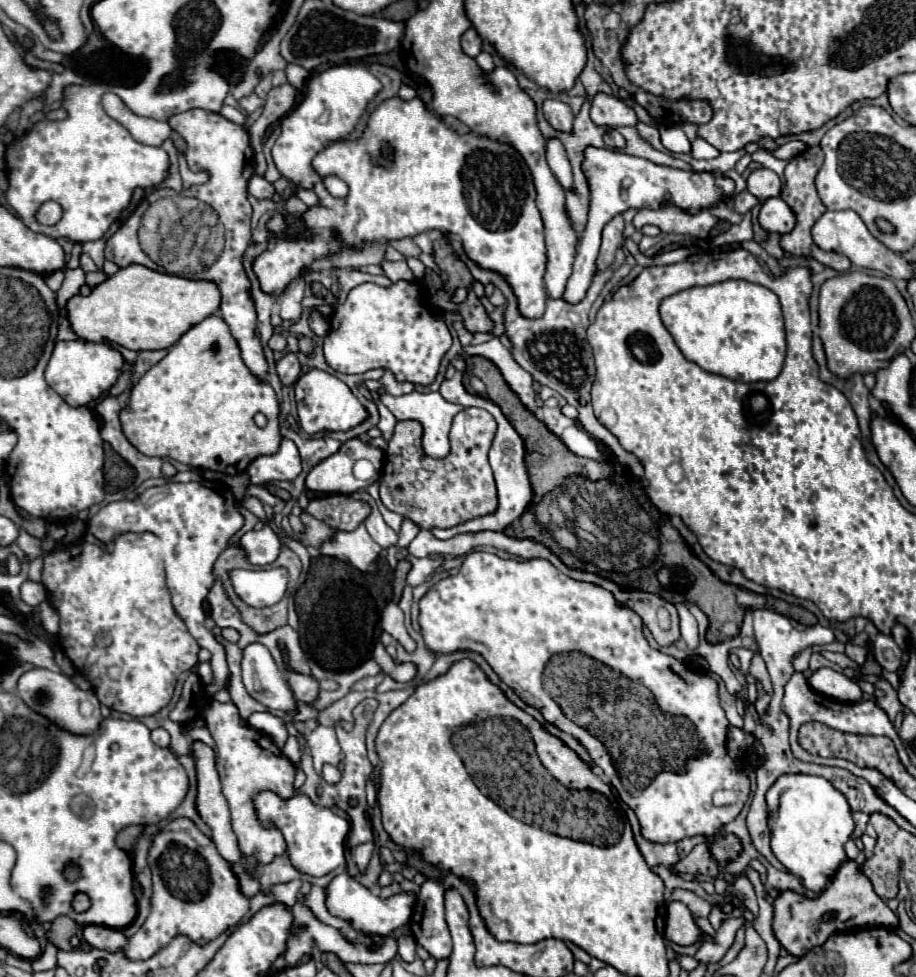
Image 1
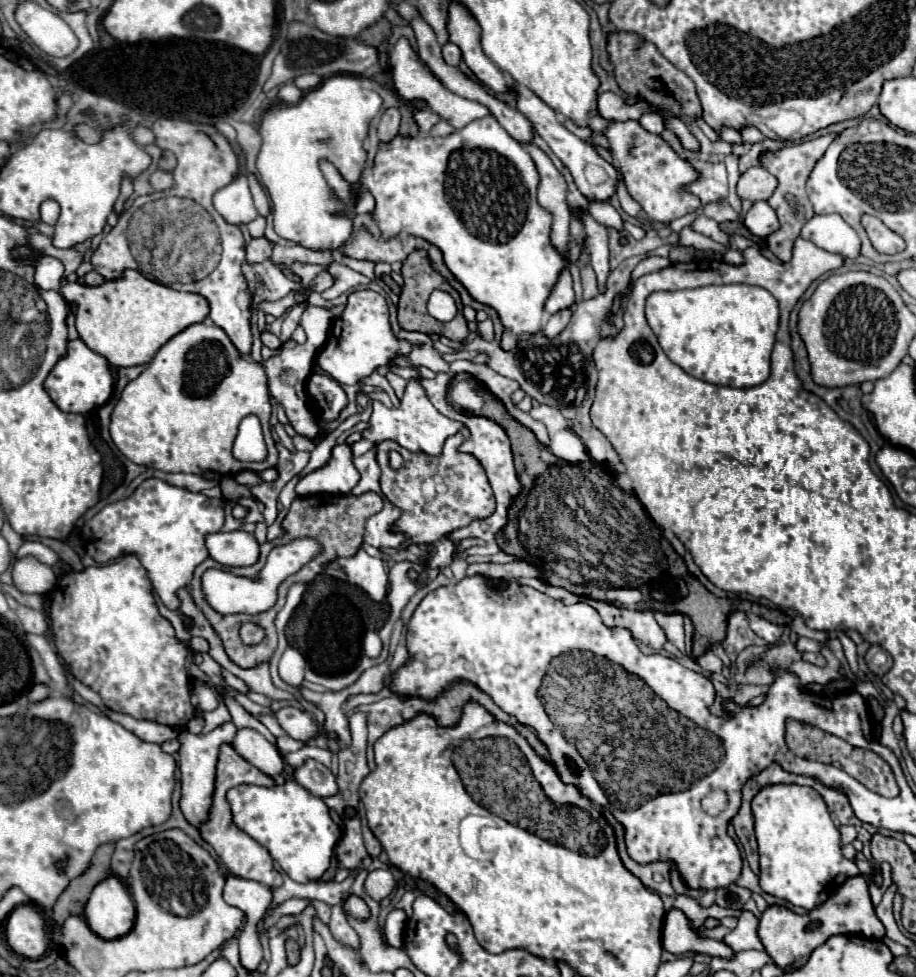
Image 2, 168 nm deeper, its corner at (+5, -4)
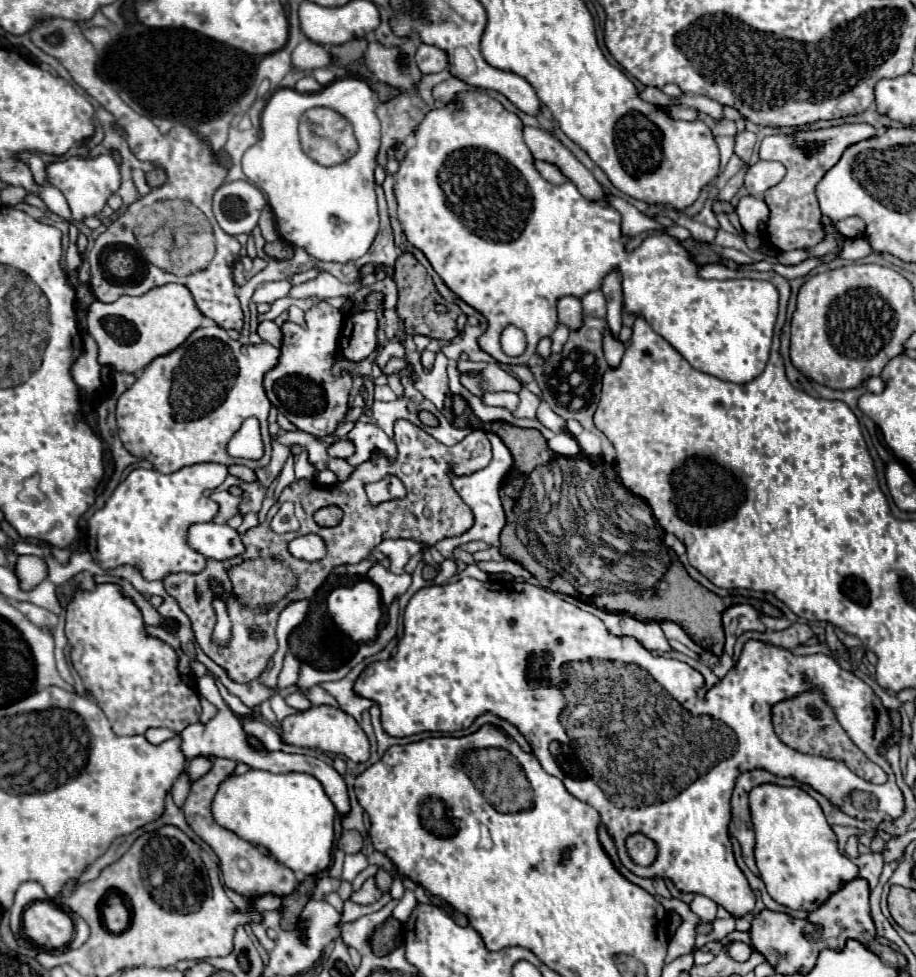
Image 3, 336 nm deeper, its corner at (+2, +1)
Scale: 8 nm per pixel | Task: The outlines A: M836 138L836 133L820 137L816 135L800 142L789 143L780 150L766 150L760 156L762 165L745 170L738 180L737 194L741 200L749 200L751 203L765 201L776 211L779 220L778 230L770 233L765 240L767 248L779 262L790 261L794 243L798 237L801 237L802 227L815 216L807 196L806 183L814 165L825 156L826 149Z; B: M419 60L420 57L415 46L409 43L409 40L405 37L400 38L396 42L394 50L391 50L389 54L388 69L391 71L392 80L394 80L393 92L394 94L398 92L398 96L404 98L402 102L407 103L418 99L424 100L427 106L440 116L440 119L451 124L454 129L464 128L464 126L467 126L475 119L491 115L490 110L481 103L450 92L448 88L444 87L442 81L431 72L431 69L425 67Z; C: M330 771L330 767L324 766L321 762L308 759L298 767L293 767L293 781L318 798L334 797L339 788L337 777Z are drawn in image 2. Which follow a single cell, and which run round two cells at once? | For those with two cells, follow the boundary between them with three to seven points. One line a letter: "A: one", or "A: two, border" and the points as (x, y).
A: two, border (761, 166), (777, 180), (776, 187), (765, 201)
B: one
C: one

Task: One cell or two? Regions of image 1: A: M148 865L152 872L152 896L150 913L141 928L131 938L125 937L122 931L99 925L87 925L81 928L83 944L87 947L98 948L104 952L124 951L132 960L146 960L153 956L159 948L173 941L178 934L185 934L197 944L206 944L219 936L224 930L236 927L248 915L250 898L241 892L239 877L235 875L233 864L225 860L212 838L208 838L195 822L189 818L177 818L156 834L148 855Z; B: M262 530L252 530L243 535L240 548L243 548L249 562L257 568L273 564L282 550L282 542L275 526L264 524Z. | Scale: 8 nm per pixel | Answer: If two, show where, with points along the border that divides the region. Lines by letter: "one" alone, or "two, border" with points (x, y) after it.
A: one
B: one

